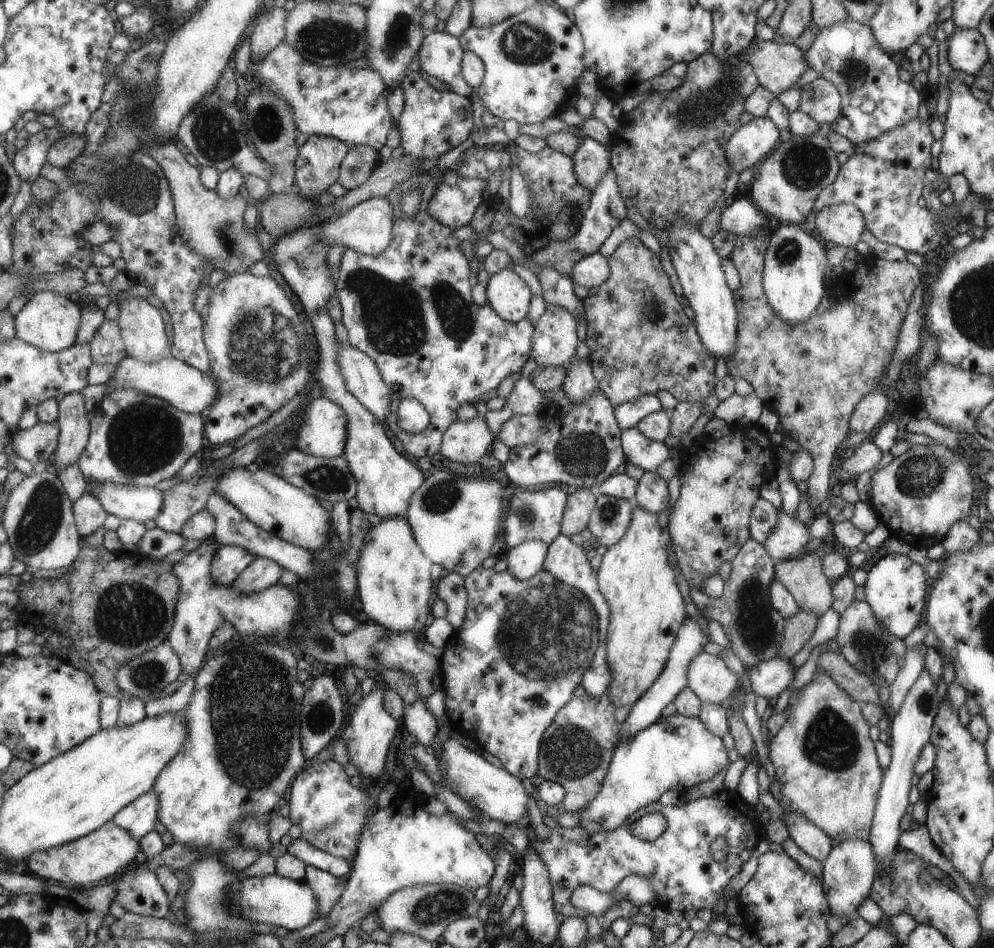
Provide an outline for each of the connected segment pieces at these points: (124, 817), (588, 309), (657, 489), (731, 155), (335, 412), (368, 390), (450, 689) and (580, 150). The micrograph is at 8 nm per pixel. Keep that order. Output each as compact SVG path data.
M152 788L127 804L115 815L114 821L135 840L153 830L153 824L158 821L158 797Z
M631 237L619 243L606 259L610 268L608 279L599 286L588 288L581 300L586 322L584 343L588 348L588 363L598 381L598 390L613 406L641 395L655 395L658 390L667 390L678 402L703 404L705 398L713 393L717 381L713 375L716 358L702 345L694 322L683 314L683 308L669 286L669 278L661 270L657 254L647 249L641 239Z
M644 471L638 480L633 504L645 508L649 513L658 514L667 506L668 493L666 482L654 471Z
M754 117L742 124L726 143L725 151L730 167L739 174L745 168L755 167L755 162L765 156L777 142L777 128L769 117Z
M323 397L313 399L306 406L303 417L301 417L301 422L295 435L296 445L294 448L311 456L326 459L338 457L346 446L346 424L345 410L341 406Z
M339 345L338 365L350 393L380 422L384 422L389 412L390 388L383 382L375 363L351 345Z
M478 567L464 576L464 587L468 596L463 622L457 631L449 637L445 643L443 654L439 660L441 677L440 687L444 692L444 714L446 720L455 732L474 740L482 750L489 752L501 762L503 769L518 777L531 778L537 772L538 768L538 750L542 744L542 732L546 726L554 720L557 712L571 700L573 689L581 684L582 676L587 672L598 646L598 627L594 606L590 603L588 596L575 587L570 587L561 581L555 580L554 576L547 571L536 572L524 581L519 581L506 570L498 574L491 569L482 569Z
M577 138L580 143L571 156L575 176L582 187L592 193L601 177L610 168L610 158L605 157L605 148L598 142L588 138Z

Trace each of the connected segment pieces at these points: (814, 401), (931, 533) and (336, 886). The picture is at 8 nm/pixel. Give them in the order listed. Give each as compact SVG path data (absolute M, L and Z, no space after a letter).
M761 231L756 235L736 235L736 240L733 245L733 249L730 252L729 259L735 266L738 277L740 278L739 287L734 292L735 304L738 309L738 324L736 328L736 344L734 354L729 355L725 359L726 369L728 375L732 379L745 379L751 383L753 387L753 394L755 396L765 397L764 406L770 409L778 416L778 424L782 426L785 432L789 433L801 447L810 453L813 459L811 474L806 478L807 490L803 495L808 496L808 501L812 506L812 509L817 506L822 500L827 498L829 489L829 473L831 471L831 460L833 460L833 452L840 445L845 436L848 435L850 416L862 398L869 394L871 391L878 390L879 384L882 380L882 376L885 375L886 366L890 362L890 356L893 354L895 343L897 343L898 332L901 328L901 324L905 318L907 308L909 308L910 296L917 288L919 282L921 282L921 275L916 266L907 262L905 259L902 261L890 261L887 259L862 259L860 262L856 262L856 269L854 271L839 270L838 279L831 280L826 295L822 296L821 302L818 304L818 308L801 323L789 324L787 321L781 320L767 304L766 295L762 291L762 272L765 267L765 252L767 246L769 246L769 234L770 232Z
M934 441L930 445L912 445L871 475L869 505L891 536L910 547L930 547L940 543L953 524L969 518L973 480L967 466L973 464L974 455L963 442L959 450L945 450L943 444Z
M305 865L304 880L317 897L318 914L315 918L325 917L343 892L344 882L330 873L310 865Z

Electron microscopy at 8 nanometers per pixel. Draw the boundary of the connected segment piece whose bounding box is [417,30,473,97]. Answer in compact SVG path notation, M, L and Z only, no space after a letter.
M430 30L417 53L419 70L447 84L452 93L470 96L473 88L462 77L463 50L458 39L443 31Z

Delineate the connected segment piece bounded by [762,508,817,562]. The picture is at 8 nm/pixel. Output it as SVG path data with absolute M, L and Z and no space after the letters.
M781 512L777 513L777 522L773 530L762 542L765 552L775 561L798 556L806 549L817 544L808 535L808 526L803 526L795 518Z

